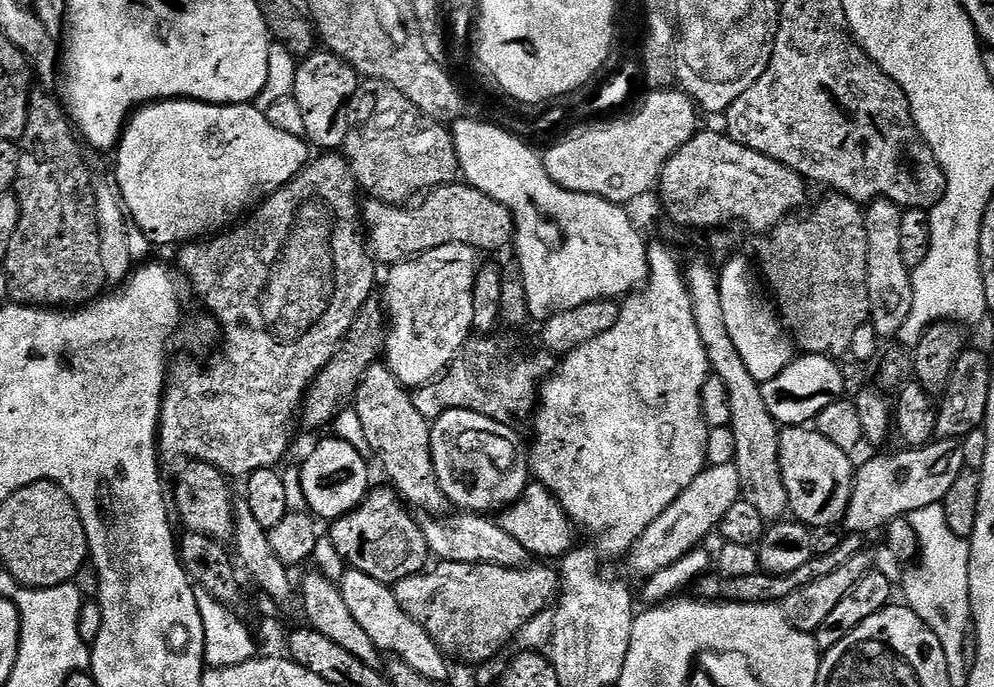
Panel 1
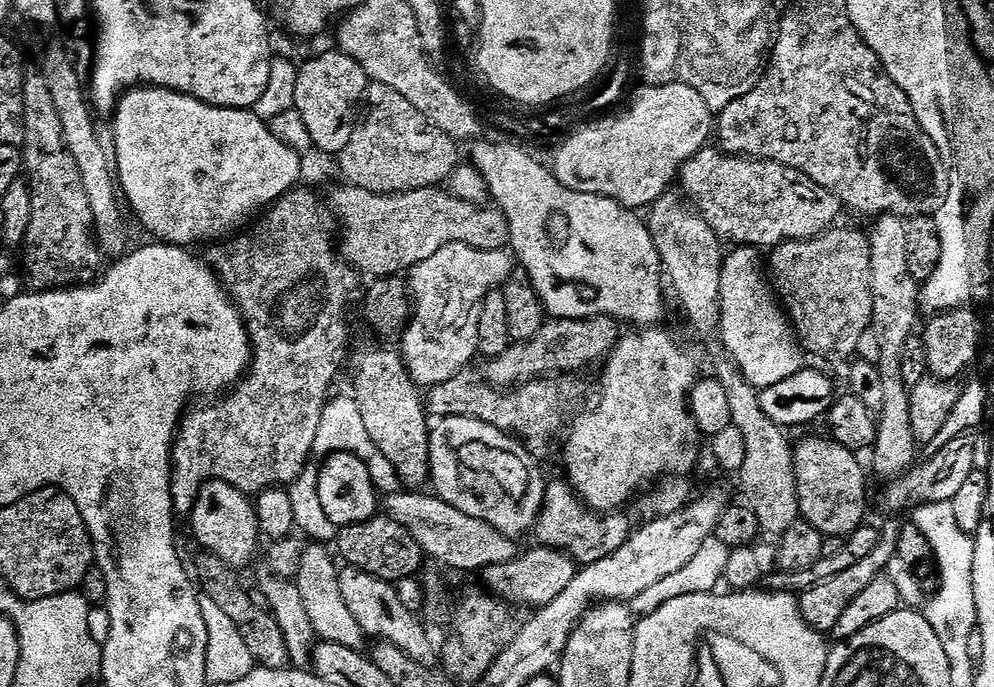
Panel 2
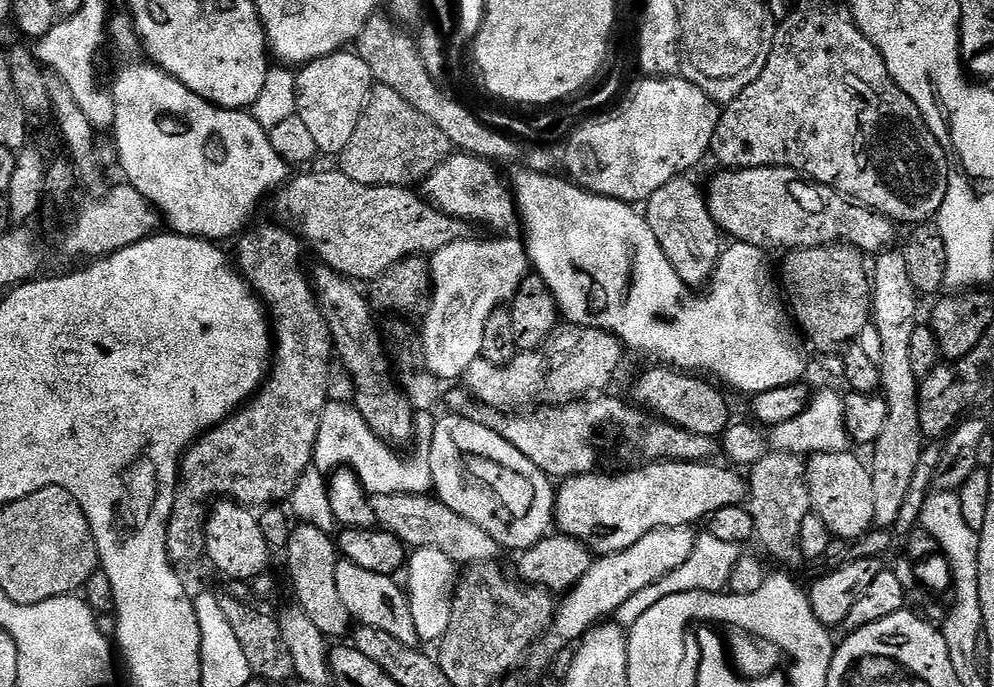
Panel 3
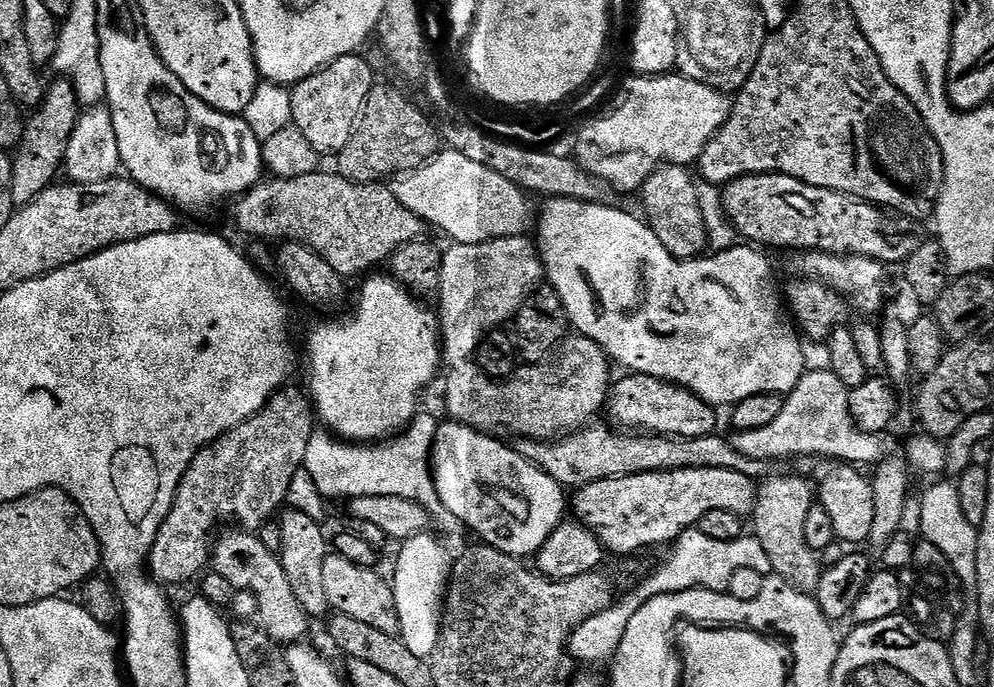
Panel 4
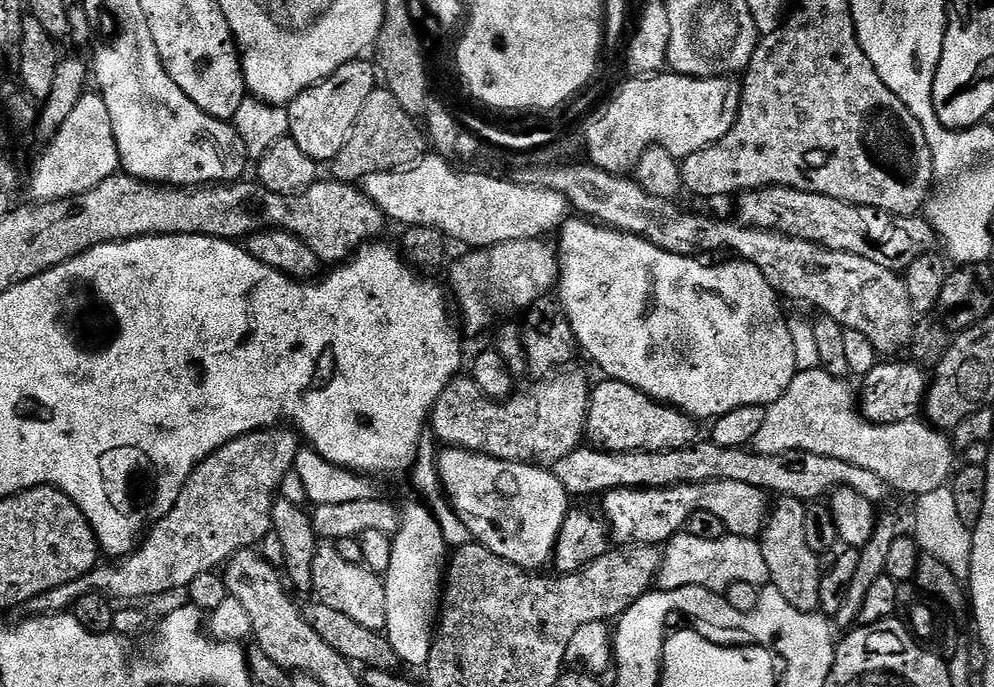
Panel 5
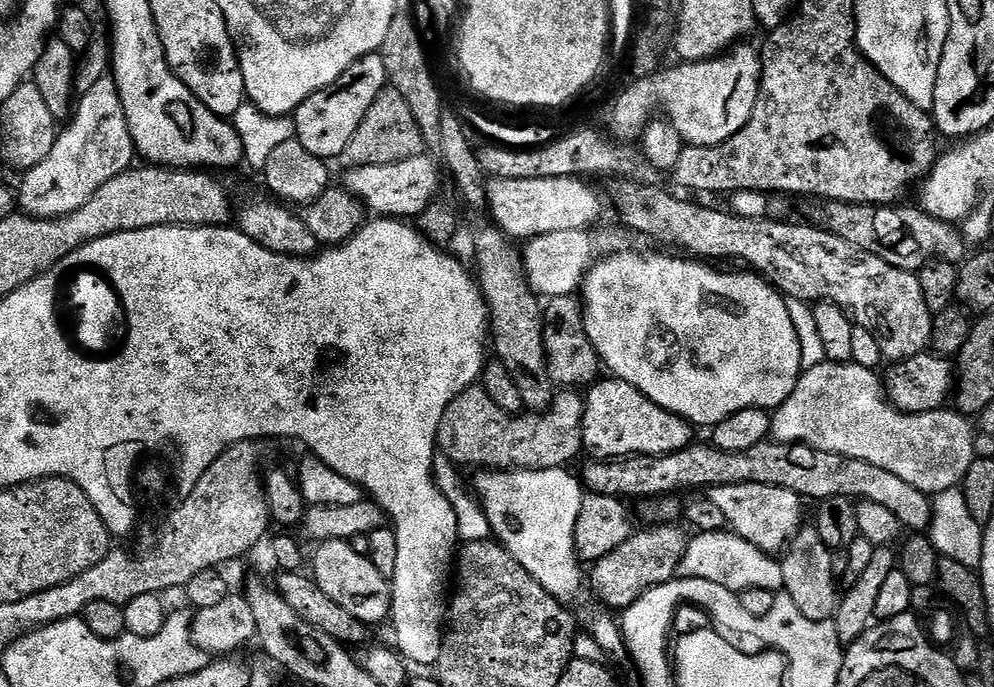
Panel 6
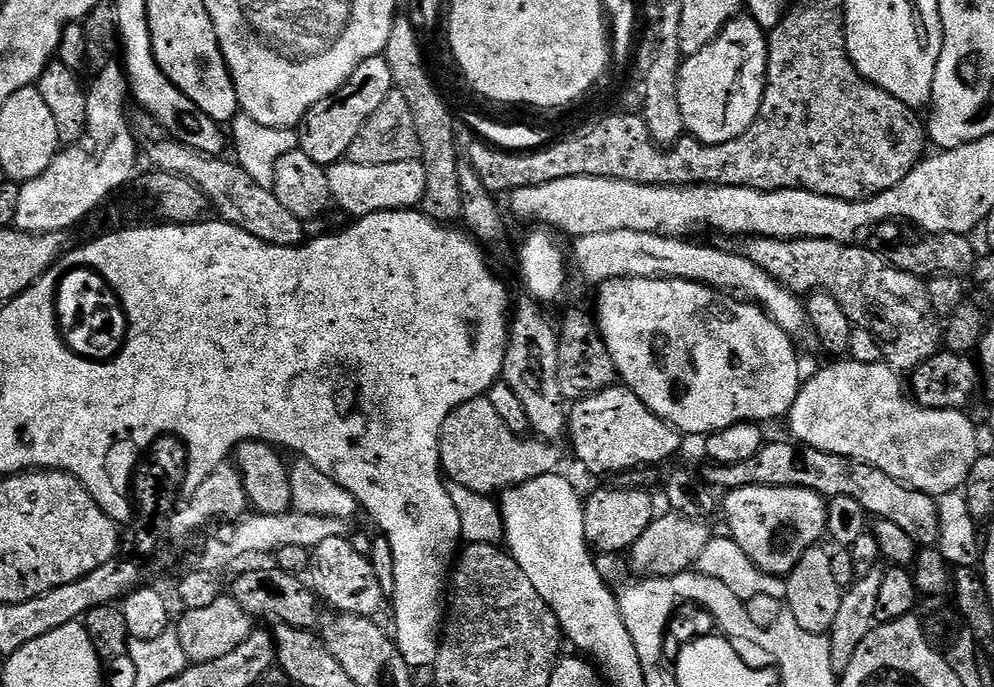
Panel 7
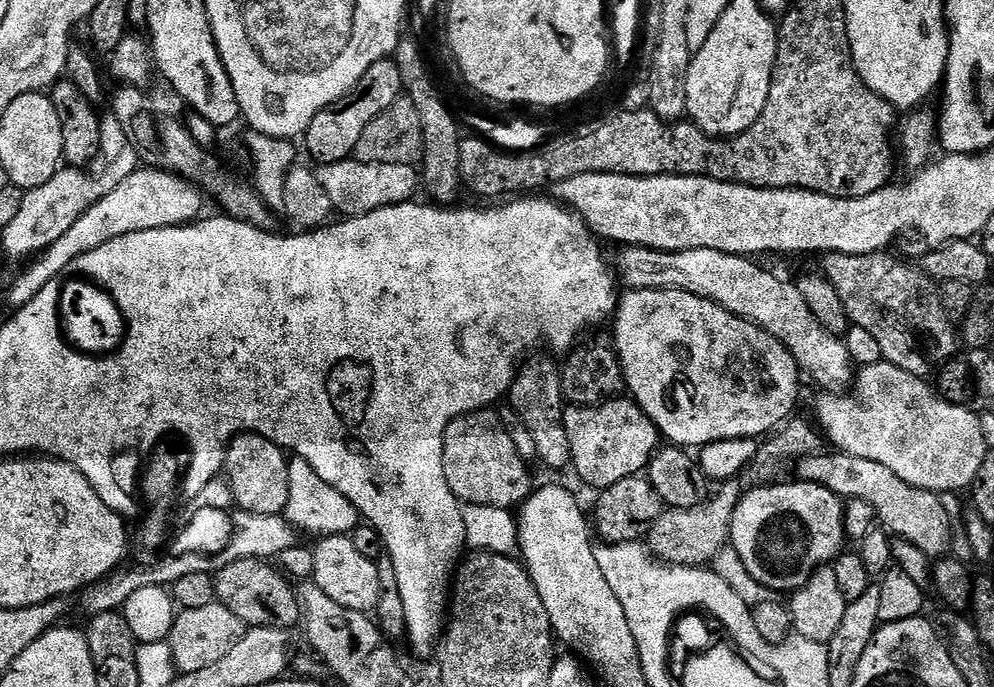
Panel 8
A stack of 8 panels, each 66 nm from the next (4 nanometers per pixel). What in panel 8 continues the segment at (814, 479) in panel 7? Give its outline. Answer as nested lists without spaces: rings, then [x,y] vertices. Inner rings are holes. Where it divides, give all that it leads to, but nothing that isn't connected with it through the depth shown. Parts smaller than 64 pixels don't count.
[[[839,450],[819,451],[811,456],[804,456],[795,465],[801,481],[806,484],[826,486],[834,495],[844,500],[861,500],[870,502],[876,511],[876,519],[895,539],[914,542],[922,554],[930,558],[947,557],[953,551],[954,518],[946,512],[940,501],[941,493],[922,490],[902,482],[894,470],[870,462],[870,458],[858,458]]]

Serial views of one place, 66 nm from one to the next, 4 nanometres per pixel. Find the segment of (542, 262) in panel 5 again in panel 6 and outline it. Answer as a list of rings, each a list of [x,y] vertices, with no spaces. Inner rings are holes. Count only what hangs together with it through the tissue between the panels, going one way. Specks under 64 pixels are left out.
[[[558,230],[554,234],[542,234],[527,241],[522,248],[524,274],[528,285],[537,297],[568,298],[572,291],[579,289],[588,269],[596,263],[601,254],[612,254],[629,247],[629,237],[623,231],[600,232],[596,230]],[[621,232],[621,233],[620,233]],[[624,236],[625,237],[624,237]],[[600,252],[600,253],[599,253]]]

